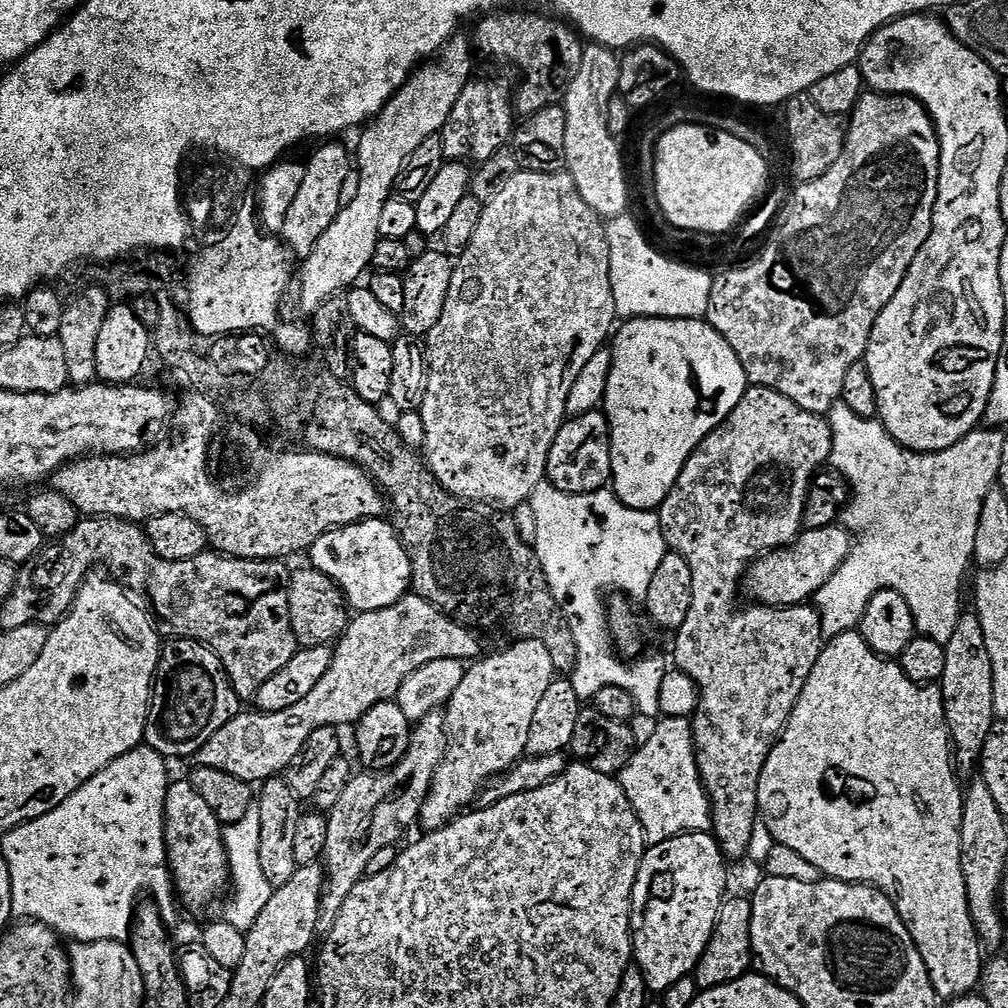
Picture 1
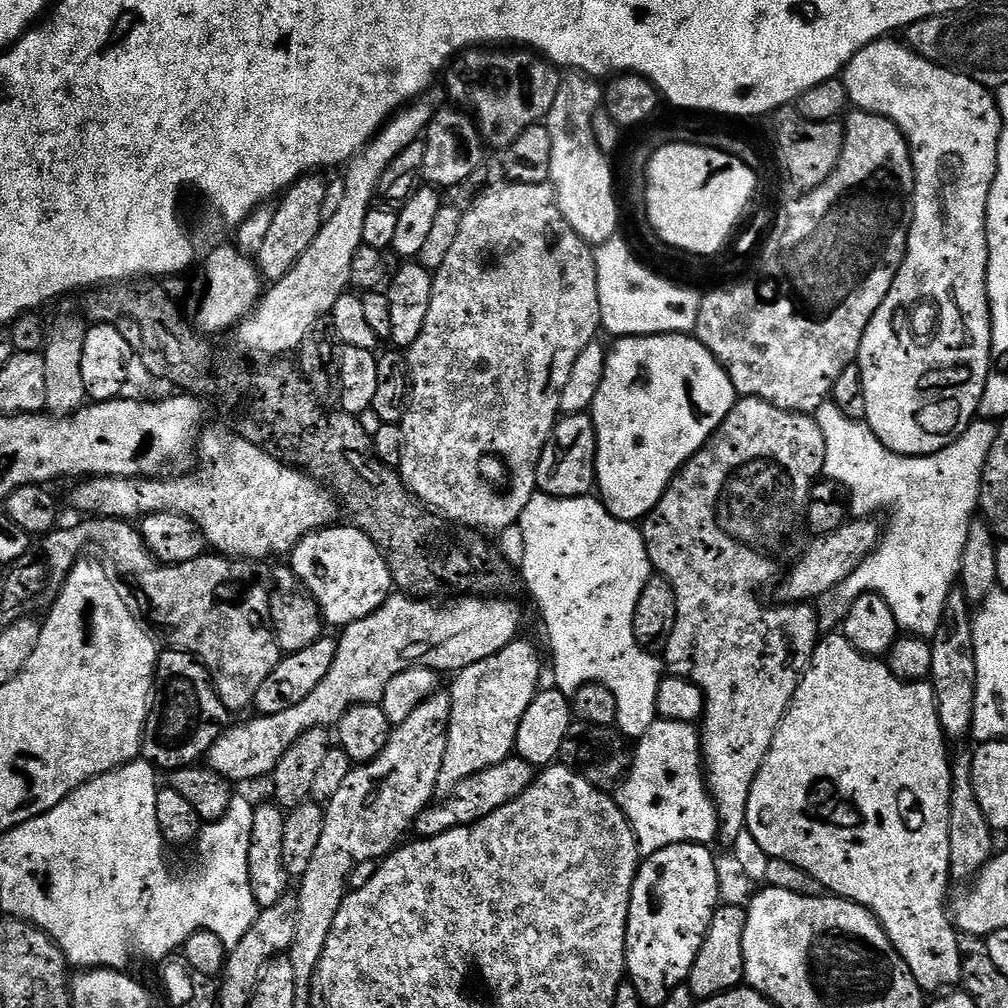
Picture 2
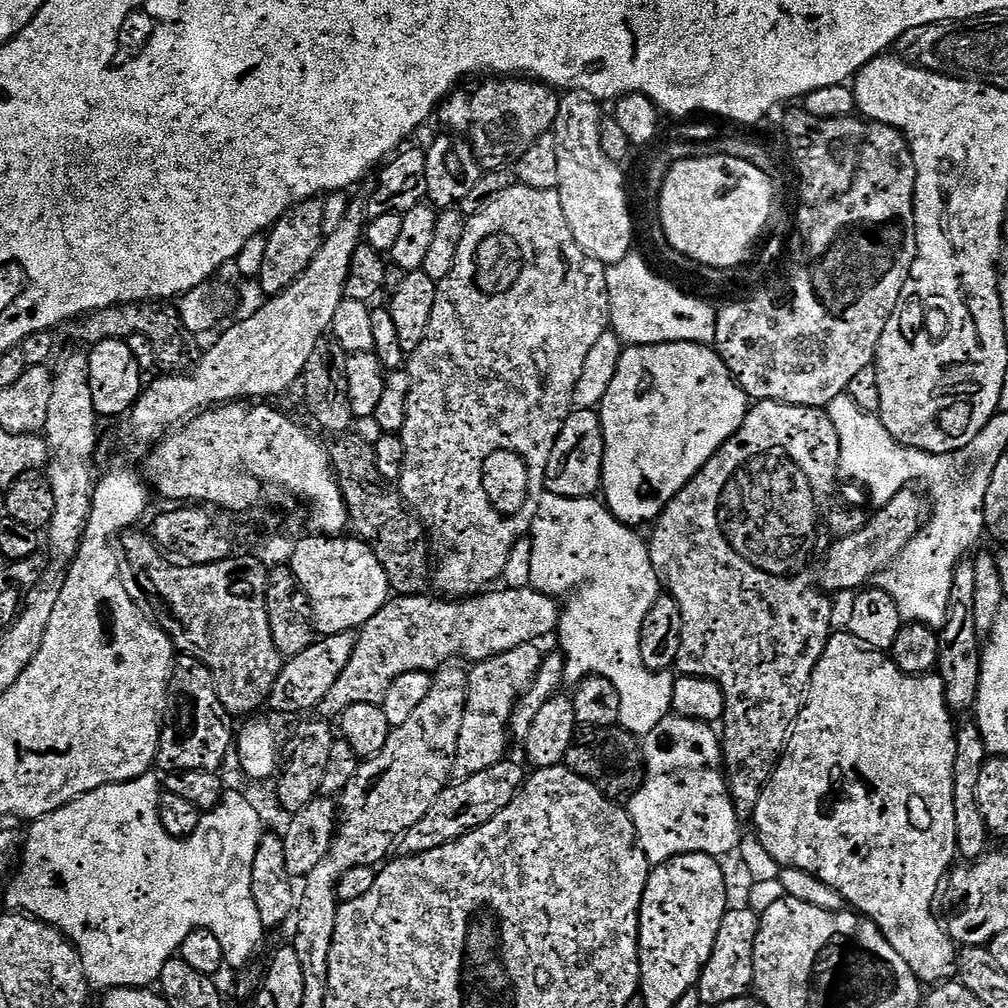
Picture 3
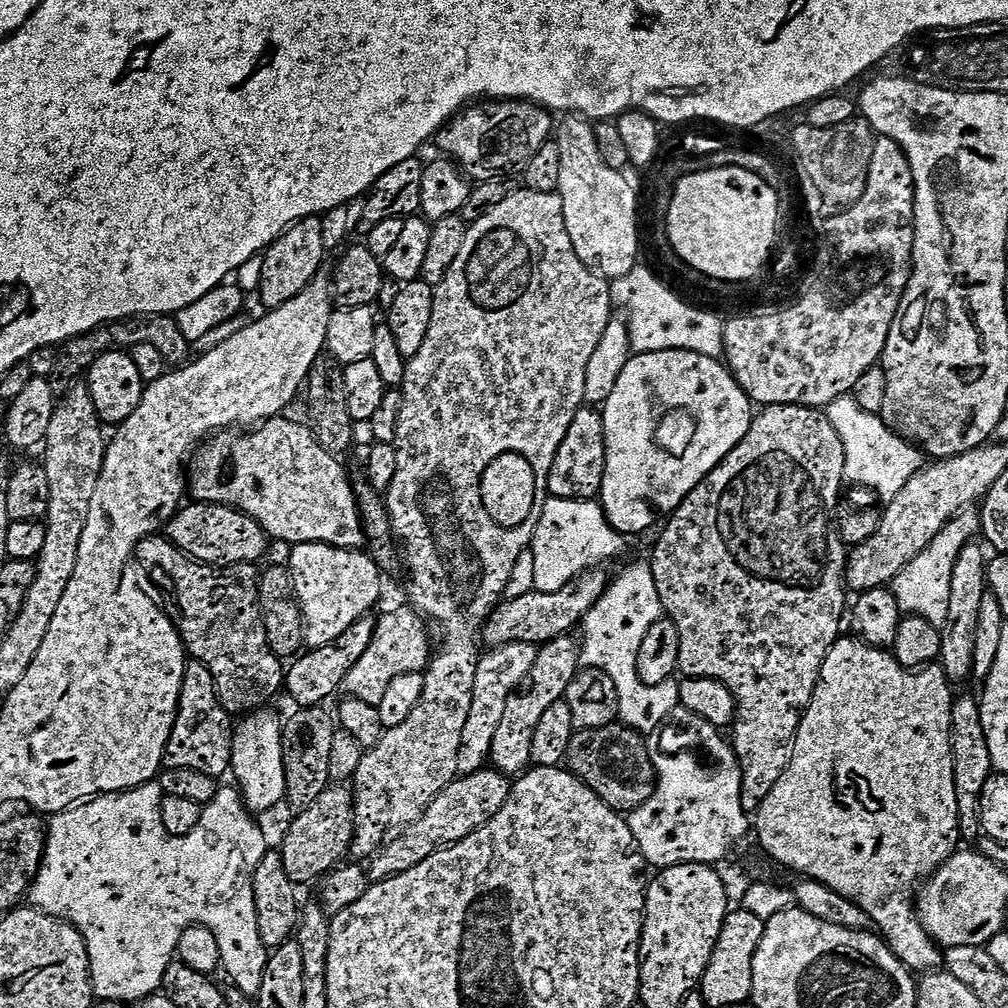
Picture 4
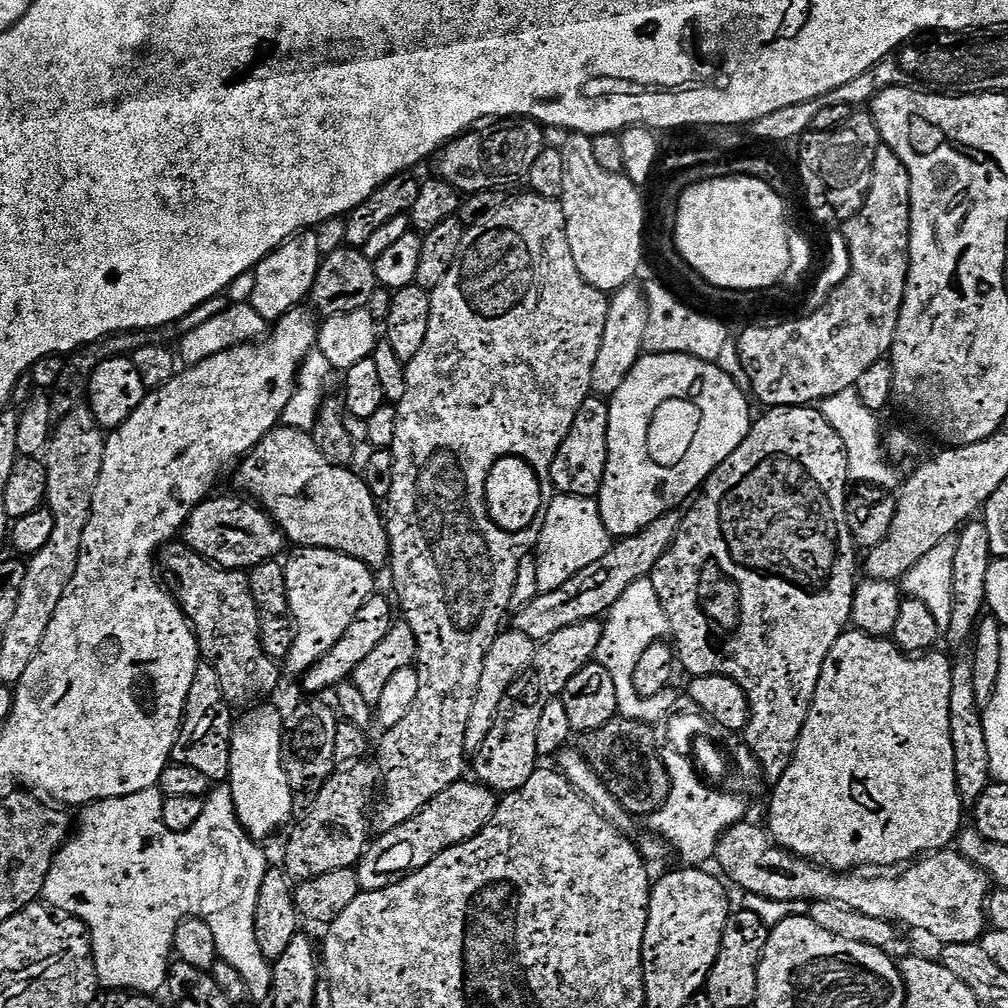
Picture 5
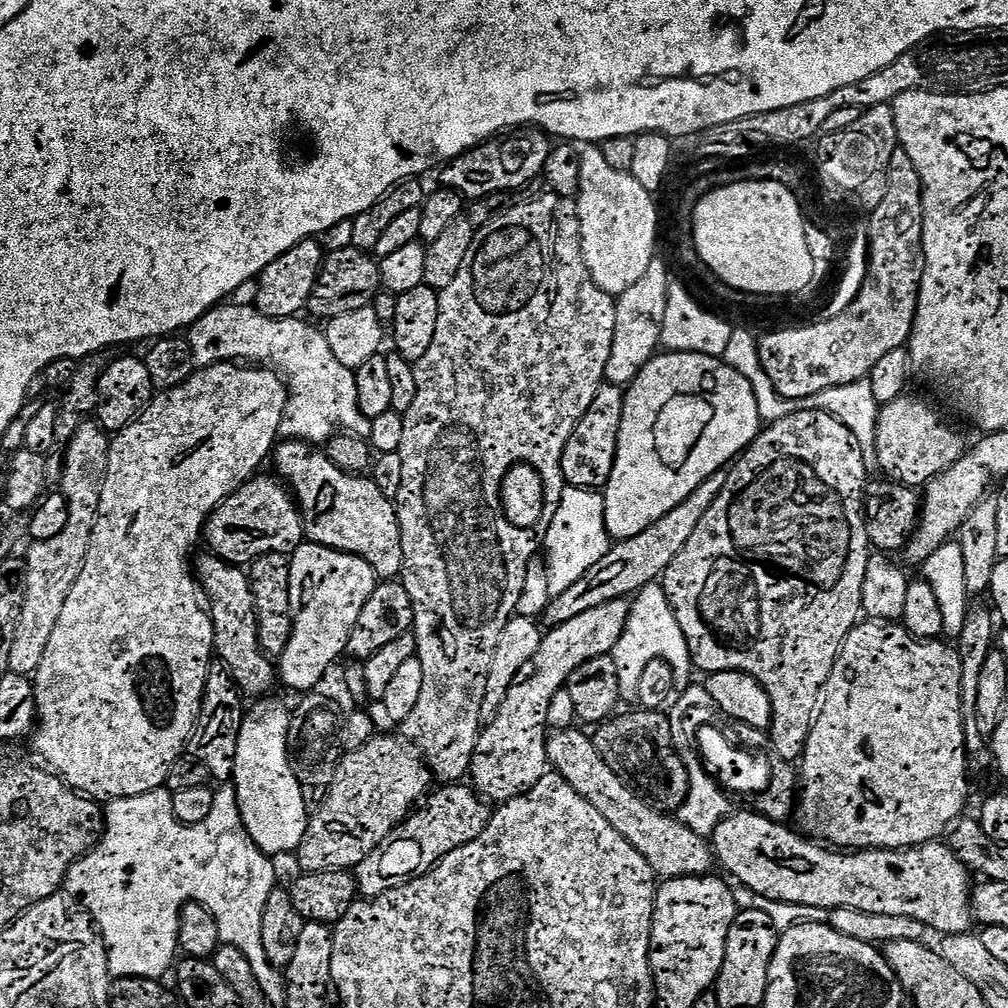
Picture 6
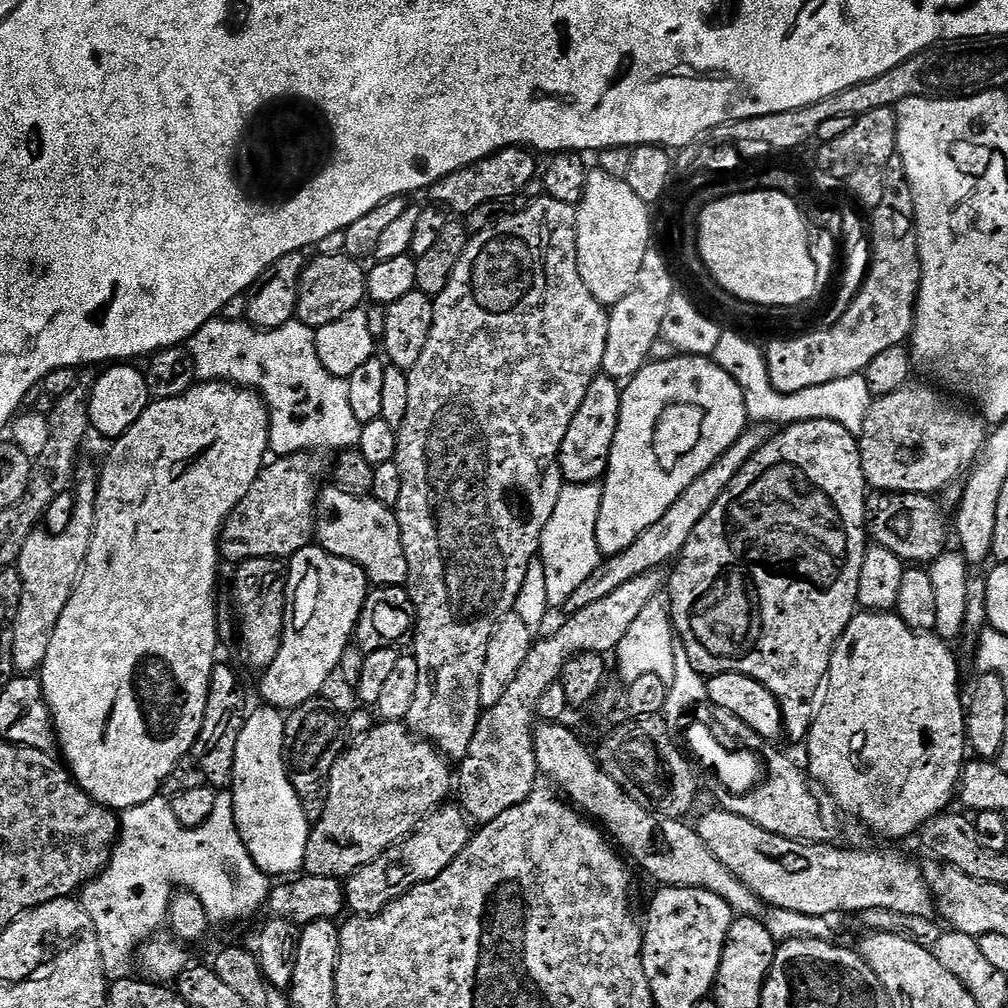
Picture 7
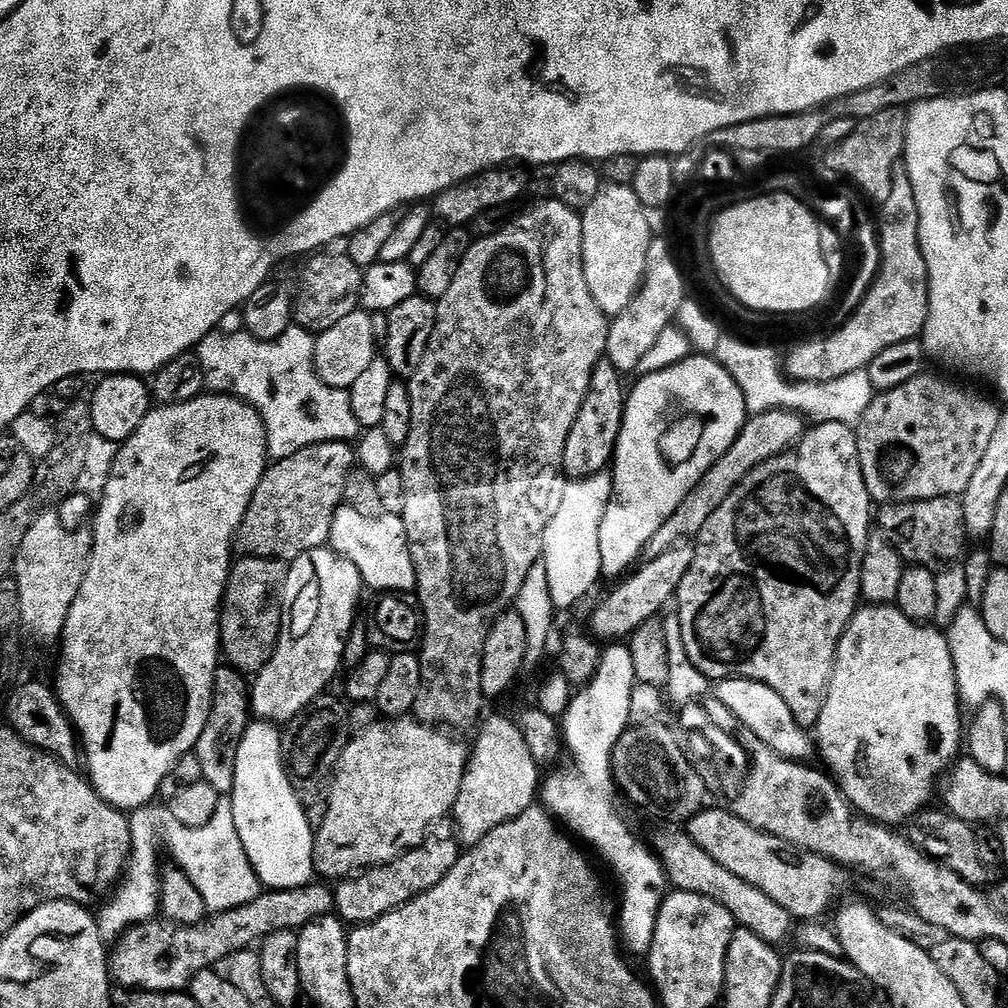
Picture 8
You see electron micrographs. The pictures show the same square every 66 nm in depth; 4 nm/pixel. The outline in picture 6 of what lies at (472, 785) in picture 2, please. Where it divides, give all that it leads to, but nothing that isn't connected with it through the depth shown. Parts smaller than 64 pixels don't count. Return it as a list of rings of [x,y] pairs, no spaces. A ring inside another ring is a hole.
[[[452,782],[444,786],[441,792],[433,791],[423,801],[424,808],[423,804],[417,807],[403,824],[399,824],[357,866],[354,881],[361,897],[381,896],[409,880],[426,875],[439,860],[446,858],[446,854],[474,842],[482,834],[482,830],[486,830],[489,805],[471,787],[463,788],[464,786],[463,783]]]

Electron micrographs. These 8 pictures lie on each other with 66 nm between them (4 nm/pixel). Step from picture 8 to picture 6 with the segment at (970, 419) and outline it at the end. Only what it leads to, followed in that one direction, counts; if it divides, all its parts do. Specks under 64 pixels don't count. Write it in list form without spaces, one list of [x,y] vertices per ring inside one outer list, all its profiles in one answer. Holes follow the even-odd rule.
[[[899,398],[883,405],[874,416],[875,434],[877,466],[893,485],[913,490],[944,472],[966,451],[966,444],[936,417],[934,409],[927,408],[920,400]]]

